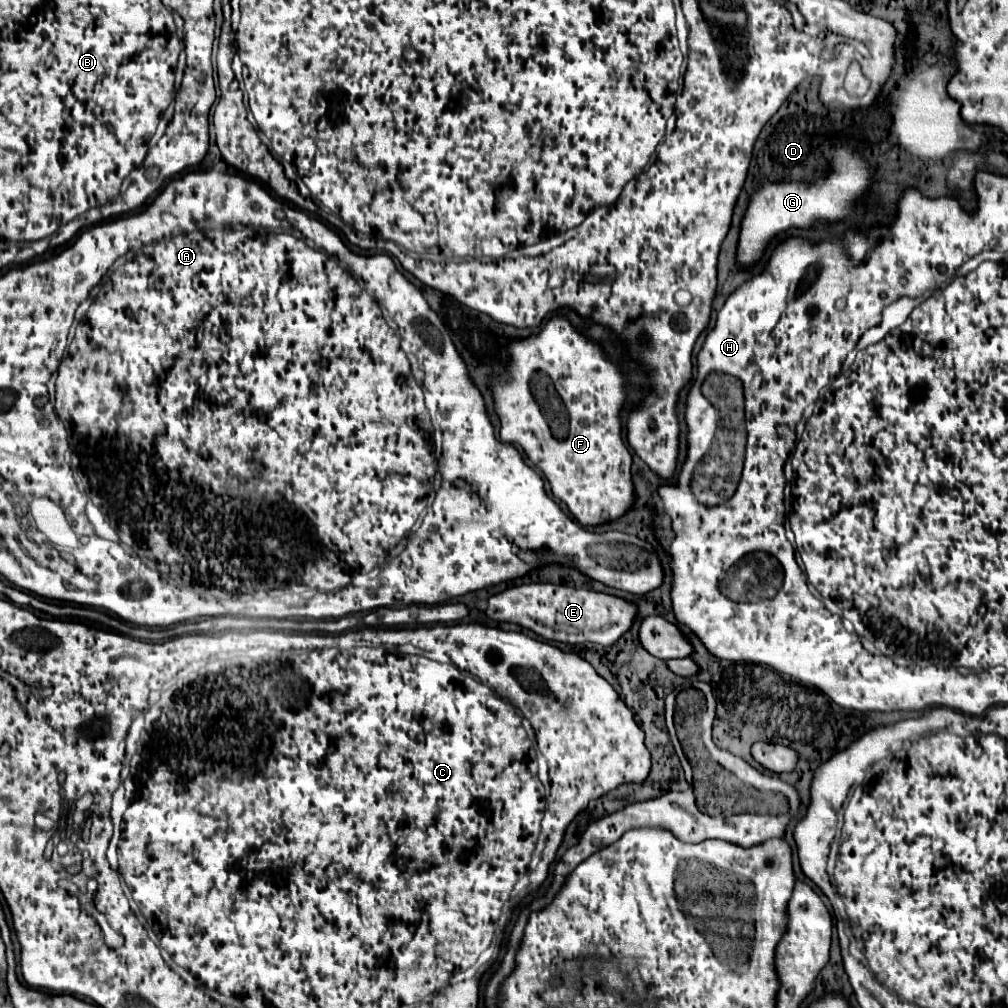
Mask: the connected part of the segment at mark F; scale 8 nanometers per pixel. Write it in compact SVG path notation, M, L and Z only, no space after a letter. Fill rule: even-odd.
M551 318L547 324L543 324L539 336L533 336L529 340L523 340L519 344L513 346L513 362L509 362L509 370L507 370L509 378L493 378L491 380L491 390L495 396L495 410L497 416L501 420L501 440L509 442L509 444L519 444L525 454L529 456L529 460L545 474L545 478L551 484L551 492L557 500L561 500L563 504L567 504L569 512L579 520L579 524L583 526L597 526L603 522L609 522L613 518L623 516L633 502L633 482L631 482L631 454L621 438L621 422L619 422L619 412L621 412L621 404L625 400L625 374L621 372L621 364L617 362L609 362L603 356L601 346L597 346L595 342L587 340L585 336L581 336L565 318Z

